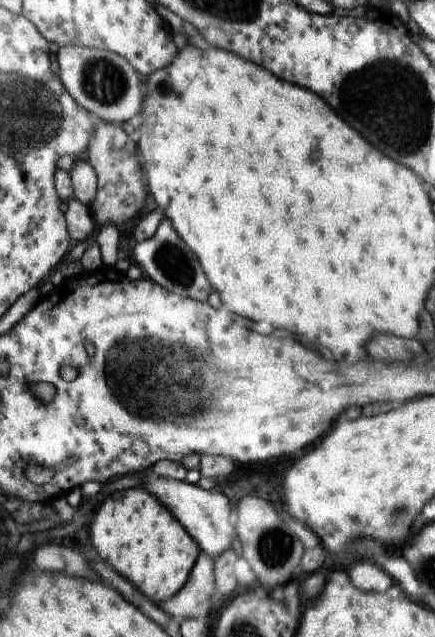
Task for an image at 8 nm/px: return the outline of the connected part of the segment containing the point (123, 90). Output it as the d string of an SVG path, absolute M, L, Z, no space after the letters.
M65 45L56 53L60 81L75 102L106 123L121 125L133 120L143 106L143 86L134 68L122 56L96 49Z

